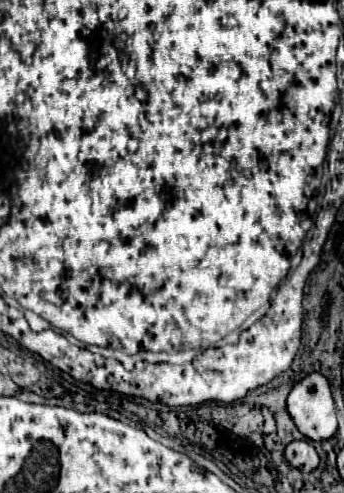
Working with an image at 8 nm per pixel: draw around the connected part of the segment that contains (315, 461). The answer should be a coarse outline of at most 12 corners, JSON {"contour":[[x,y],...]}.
{"contour":[[295,440],[285,448],[293,468],[313,472],[319,466],[317,450]]}

